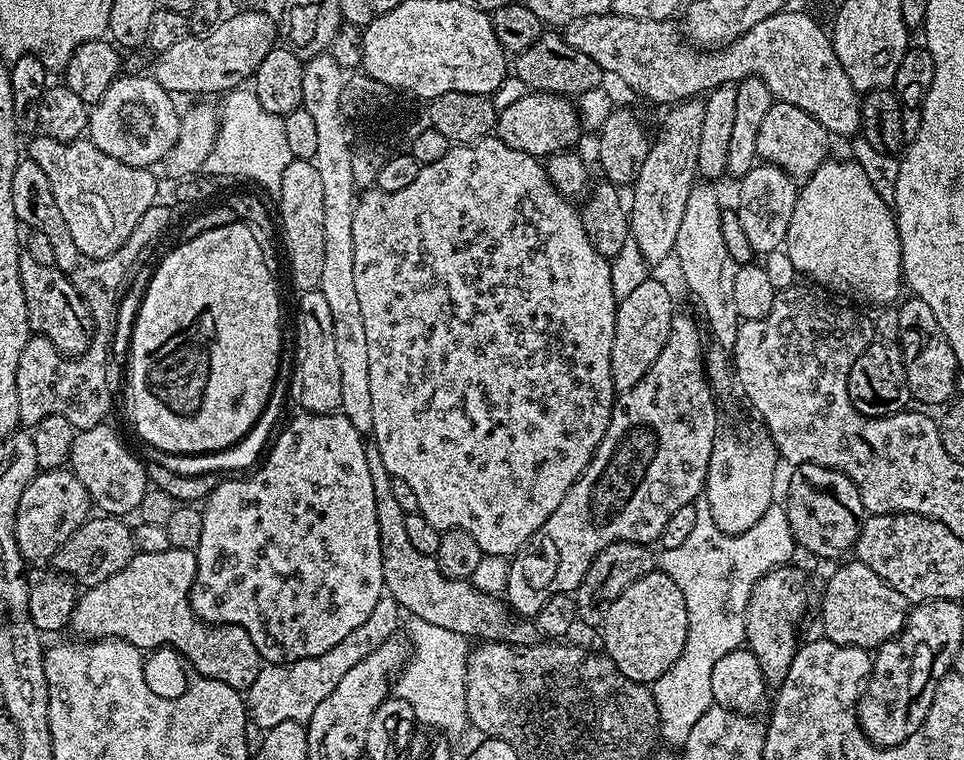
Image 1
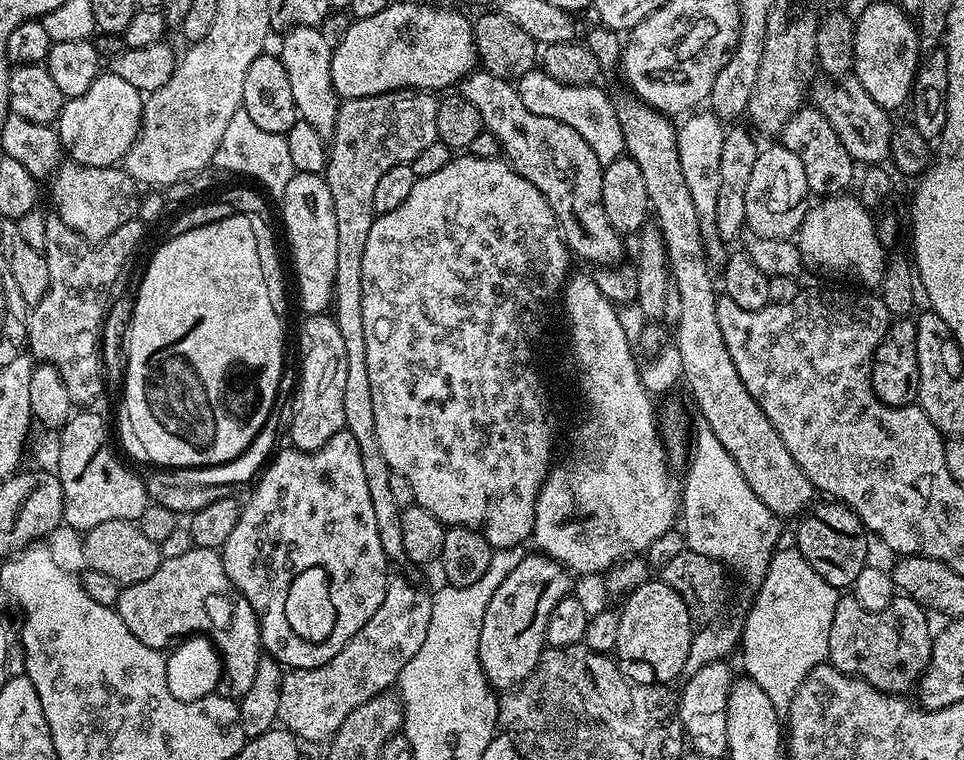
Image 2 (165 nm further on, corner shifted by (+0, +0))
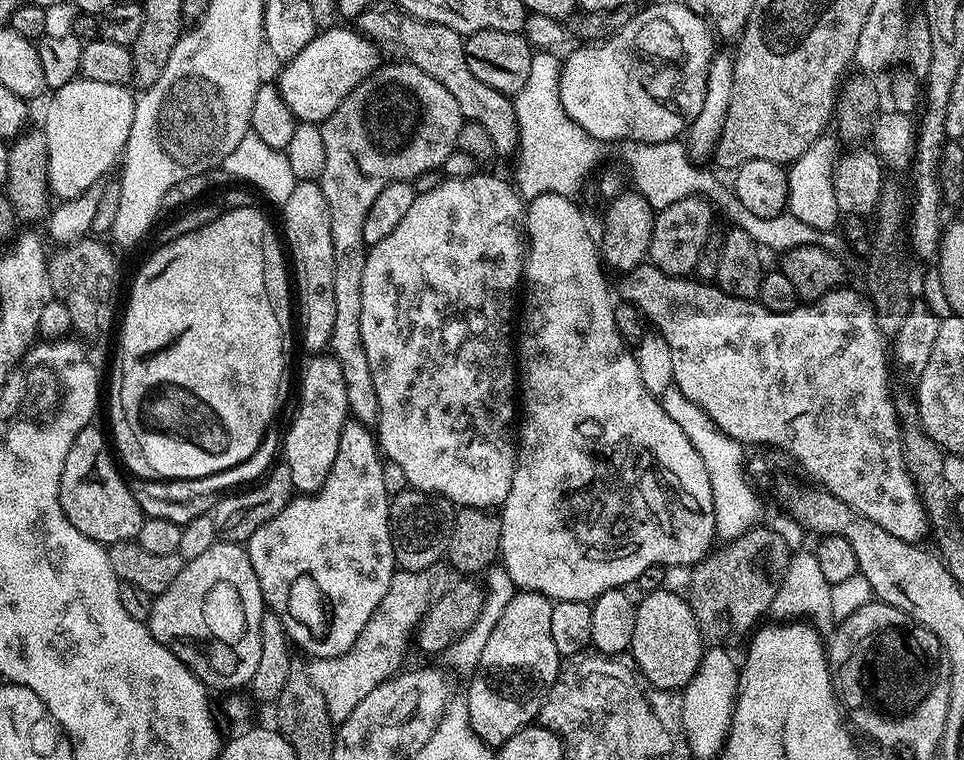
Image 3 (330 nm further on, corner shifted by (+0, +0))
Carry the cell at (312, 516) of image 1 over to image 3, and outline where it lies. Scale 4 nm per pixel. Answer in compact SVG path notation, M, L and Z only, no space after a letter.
M349 419L342 430L342 442L338 442L338 458L334 458L323 486L311 494L293 495L281 512L258 526L246 541L250 566L258 576L267 611L278 616L289 641L300 647L305 657L330 658L350 650L358 634L362 634L362 626L370 622L370 614L378 610L390 578L398 571L388 525L390 497L382 482L384 463L373 431Z

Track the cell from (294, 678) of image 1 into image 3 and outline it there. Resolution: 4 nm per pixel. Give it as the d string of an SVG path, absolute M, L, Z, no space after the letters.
M441 562L426 570L398 570L390 578L390 586L386 586L386 595L378 602L378 610L370 614L370 622L362 626L362 634L341 656L309 659L306 675L308 681L326 698L326 710L330 714L333 725L340 725L354 709L358 702L366 699L366 694L378 690L382 682L386 682L405 667L404 655L408 652L408 643L413 643L424 616L442 598L442 594L450 587L450 568Z

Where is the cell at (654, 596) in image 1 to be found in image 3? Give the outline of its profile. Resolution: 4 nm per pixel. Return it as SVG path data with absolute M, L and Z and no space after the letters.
M664 588L639 598L641 600L635 605L636 617L630 645L631 663L652 687L683 690L699 670L700 659L706 651L706 643L700 636L689 601L683 595L667 592Z

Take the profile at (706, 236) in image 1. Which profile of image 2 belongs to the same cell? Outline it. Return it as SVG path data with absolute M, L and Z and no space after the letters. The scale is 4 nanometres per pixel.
M700 111L692 114L697 116L689 115L689 120L684 125L681 123L676 129L678 159L679 165L682 166L682 174L686 177L686 187L690 189L690 199L694 201L694 210L698 214L698 226L704 235L704 248L708 251L709 257L716 258L722 241L718 236L718 226L714 222L714 206L718 203L718 173L722 163L722 142L726 124L717 116L713 116L711 111Z

